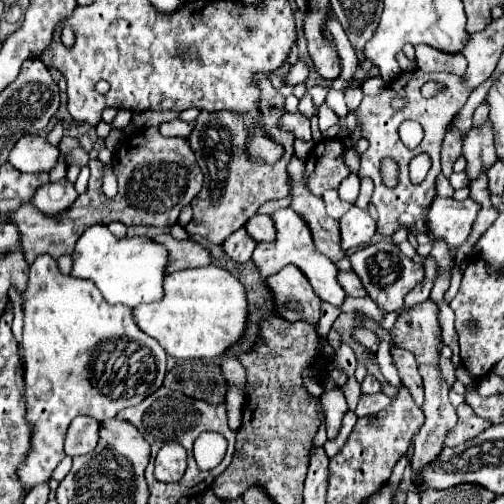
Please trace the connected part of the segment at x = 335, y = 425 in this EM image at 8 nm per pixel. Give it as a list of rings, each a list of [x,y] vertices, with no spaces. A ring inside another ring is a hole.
[[[333,387],[333,389],[325,389],[323,395],[319,397],[321,405],[325,409],[325,419],[327,419],[327,437],[333,439],[341,427],[343,415],[349,411],[347,407],[347,399],[343,395],[341,387]]]

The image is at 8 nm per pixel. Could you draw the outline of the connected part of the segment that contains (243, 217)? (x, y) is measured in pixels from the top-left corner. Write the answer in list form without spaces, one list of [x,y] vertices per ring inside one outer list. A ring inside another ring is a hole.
[[[201,111],[195,119],[195,127],[187,137],[197,163],[205,175],[201,193],[191,201],[193,219],[185,227],[189,235],[201,235],[213,243],[223,243],[235,229],[247,223],[259,207],[269,199],[281,199],[289,193],[287,165],[293,157],[293,133],[279,131],[279,141],[285,145],[285,155],[275,165],[253,165],[245,157],[247,131],[243,121],[227,111]]]

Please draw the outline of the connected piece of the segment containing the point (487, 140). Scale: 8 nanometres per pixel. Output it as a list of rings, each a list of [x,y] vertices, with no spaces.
[[[485,121],[479,127],[471,127],[469,133],[463,139],[463,157],[467,159],[467,175],[477,179],[481,169],[489,169],[497,155],[493,147],[493,125],[491,121]]]

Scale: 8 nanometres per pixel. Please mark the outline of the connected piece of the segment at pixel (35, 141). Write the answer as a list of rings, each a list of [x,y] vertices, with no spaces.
[[[27,135],[11,149],[9,163],[23,173],[41,173],[51,171],[57,165],[59,155],[59,147],[51,145],[45,135]]]

